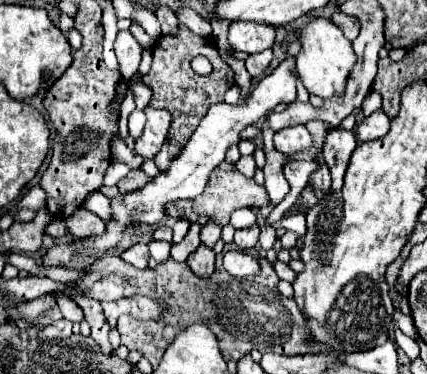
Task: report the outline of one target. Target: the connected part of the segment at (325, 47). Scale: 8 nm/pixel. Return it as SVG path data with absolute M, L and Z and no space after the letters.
M316 18L298 32L298 38L300 38L300 54L296 58L296 68L306 90L322 98L330 98L334 94L344 92L348 72L356 64L354 58L356 54L352 52L352 44L342 34L342 30L330 18Z

